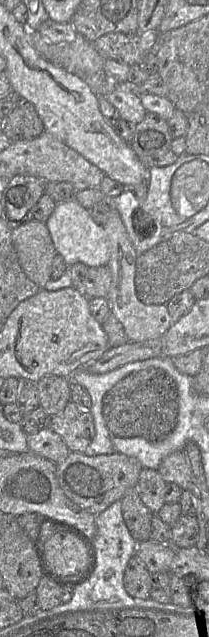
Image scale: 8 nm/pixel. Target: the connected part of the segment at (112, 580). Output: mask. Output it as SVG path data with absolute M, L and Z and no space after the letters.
M117 500L117 501L113 502L105 510L103 510L102 512L97 514L95 522L96 522L96 532L93 535L93 537L94 537L94 541L95 541L95 548L96 548L96 555L97 555L97 566L96 566L96 570L95 570L94 574L92 575L92 577L87 582L85 582L84 584L73 588L74 589L73 595L72 595L71 599L68 602L60 603L59 605L57 605L57 606L53 607L53 608L47 609L47 610L39 610L35 614L30 615L28 617L33 617L34 615L36 615L36 620L40 620L42 618L53 616L53 615L56 615L56 614L60 614L60 613L63 613L63 612L66 612L66 611L70 611L70 610L107 609L107 608L132 607L132 606L144 606L144 607L165 609L164 607L162 607L161 602L153 600L152 598L136 598L136 597L132 597L125 589L125 586L124 586L125 569L127 567L127 564L128 564L130 558L136 554L136 549L137 549L138 542L131 535L130 531L128 530L128 528L126 526L126 523L124 521L123 514L122 514L122 502L121 502L121 500Z

